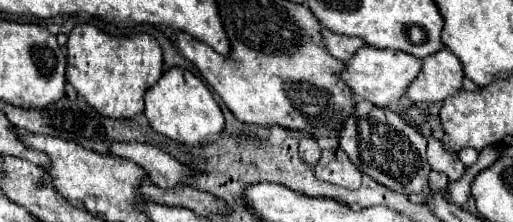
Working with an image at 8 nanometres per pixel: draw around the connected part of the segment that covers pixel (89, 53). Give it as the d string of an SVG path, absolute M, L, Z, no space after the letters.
M78 24L66 42L66 80L100 114L132 118L144 110L144 92L162 76L162 52L150 34L112 36L94 24Z

